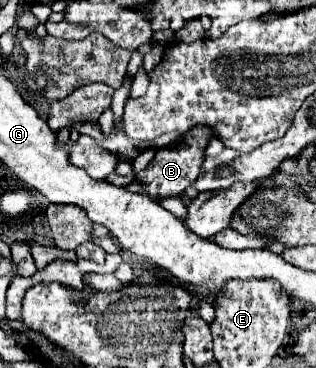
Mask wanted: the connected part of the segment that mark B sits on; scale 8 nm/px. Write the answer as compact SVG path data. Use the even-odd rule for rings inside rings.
M193 128L187 132L187 138L171 148L161 148L157 150L155 158L149 162L149 166L141 172L135 174L135 182L127 186L131 192L141 192L147 194L149 198L171 198L171 196L181 196L181 192L193 184L193 180L201 174L201 164L205 156L205 146L211 140L211 132L207 128Z

